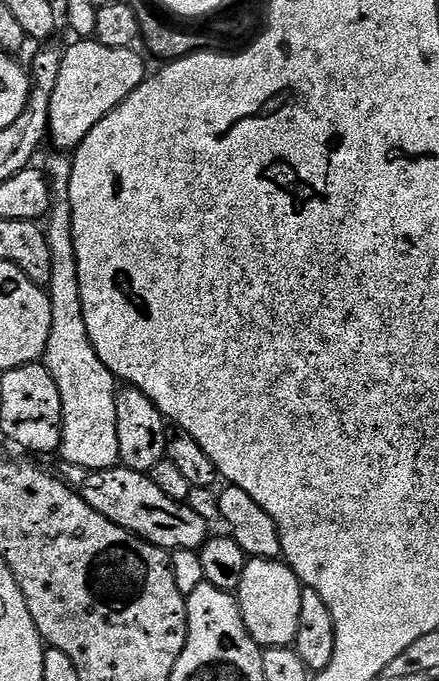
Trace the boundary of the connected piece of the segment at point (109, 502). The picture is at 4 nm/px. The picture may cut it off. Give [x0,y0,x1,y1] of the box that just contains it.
[58,463,210,552]

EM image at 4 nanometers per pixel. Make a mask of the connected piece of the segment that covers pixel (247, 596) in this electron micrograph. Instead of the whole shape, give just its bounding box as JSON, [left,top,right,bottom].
[238,558,303,649]

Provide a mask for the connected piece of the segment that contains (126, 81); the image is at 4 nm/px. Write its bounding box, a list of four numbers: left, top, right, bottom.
[48,38,146,150]

